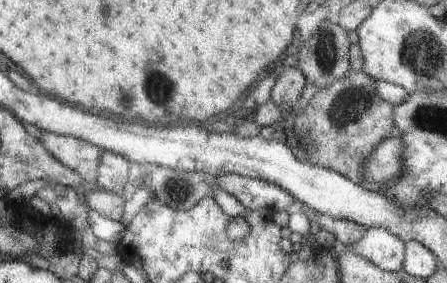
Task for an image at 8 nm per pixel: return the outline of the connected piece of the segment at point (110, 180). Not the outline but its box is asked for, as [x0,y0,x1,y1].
[96,149,131,194]

